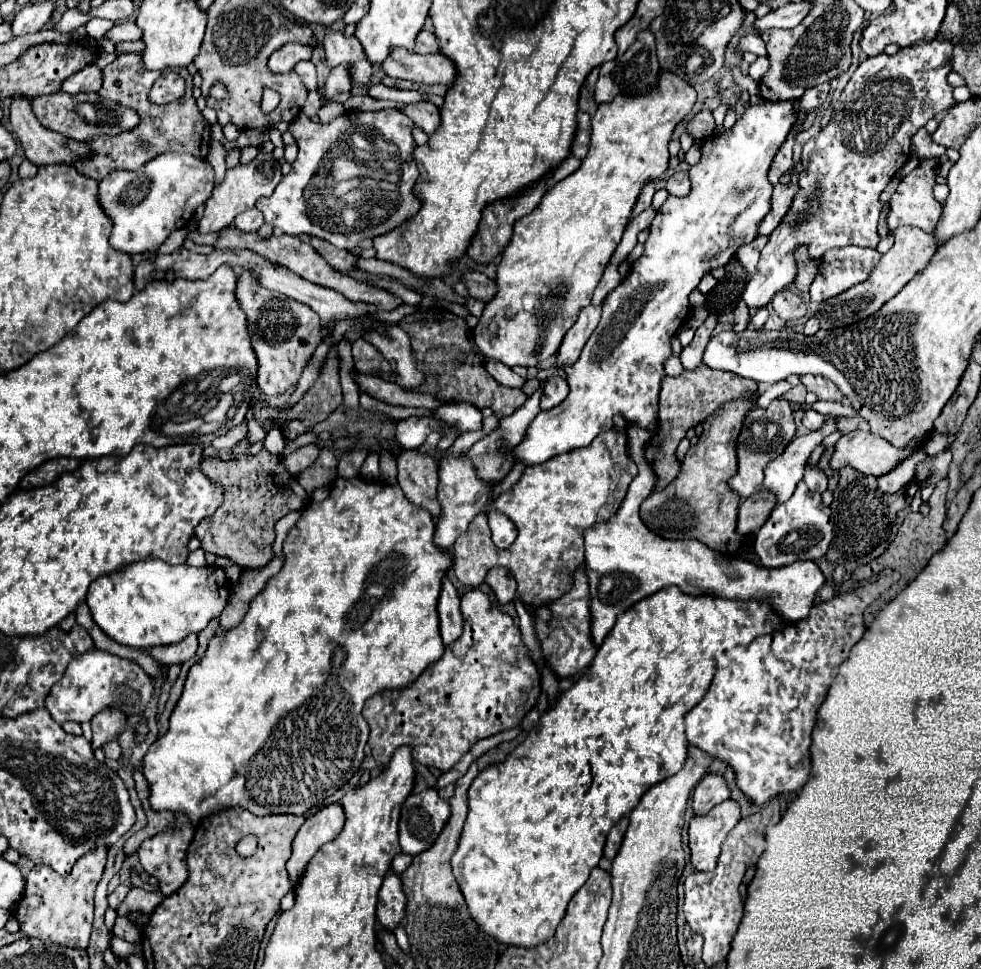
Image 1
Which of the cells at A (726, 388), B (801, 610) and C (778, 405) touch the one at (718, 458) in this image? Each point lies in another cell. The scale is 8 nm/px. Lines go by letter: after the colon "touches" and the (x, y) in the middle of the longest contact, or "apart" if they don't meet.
A: touches (725, 404)
B: touches (669, 538)
C: touches (736, 457)

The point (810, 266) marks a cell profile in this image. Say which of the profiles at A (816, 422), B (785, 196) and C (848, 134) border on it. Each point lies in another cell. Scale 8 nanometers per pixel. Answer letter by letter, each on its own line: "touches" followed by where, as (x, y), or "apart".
A: apart
B: apart
C: touches (807, 257)

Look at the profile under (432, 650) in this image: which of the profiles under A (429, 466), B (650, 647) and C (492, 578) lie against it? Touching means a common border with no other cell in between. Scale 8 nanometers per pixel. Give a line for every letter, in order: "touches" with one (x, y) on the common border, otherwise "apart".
A: touches (414, 503)
B: apart
C: apart

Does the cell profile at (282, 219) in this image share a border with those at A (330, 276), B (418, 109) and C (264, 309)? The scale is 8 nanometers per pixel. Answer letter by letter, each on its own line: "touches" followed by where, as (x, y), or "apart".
A: touches (290, 235)
B: touches (408, 117)
C: apart

